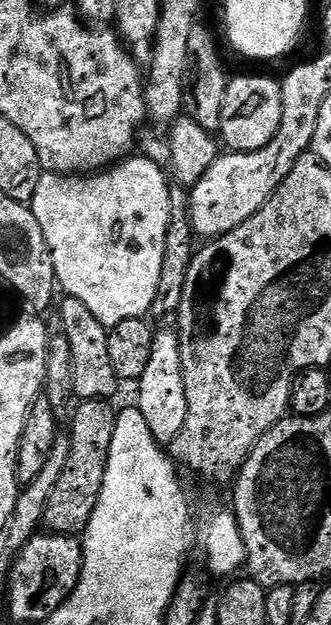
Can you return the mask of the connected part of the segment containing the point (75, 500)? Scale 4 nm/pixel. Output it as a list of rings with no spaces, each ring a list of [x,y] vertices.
[[[106,399],[75,404],[74,418],[70,421],[70,450],[65,450],[66,462],[60,471],[60,479],[56,479],[56,487],[52,487],[52,495],[48,495],[42,516],[42,525],[49,532],[81,535],[92,519],[92,511],[104,487],[104,471],[114,434],[116,409],[110,404]]]

